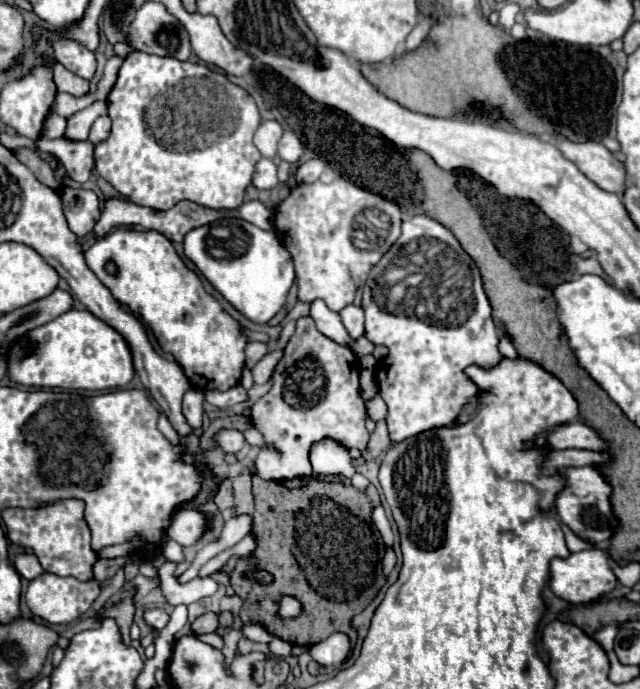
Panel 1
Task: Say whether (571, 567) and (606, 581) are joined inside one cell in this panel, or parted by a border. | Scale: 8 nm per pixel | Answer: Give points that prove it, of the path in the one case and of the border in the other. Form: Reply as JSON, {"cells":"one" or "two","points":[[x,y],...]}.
{"cells":"one","points":[[590,572]]}

